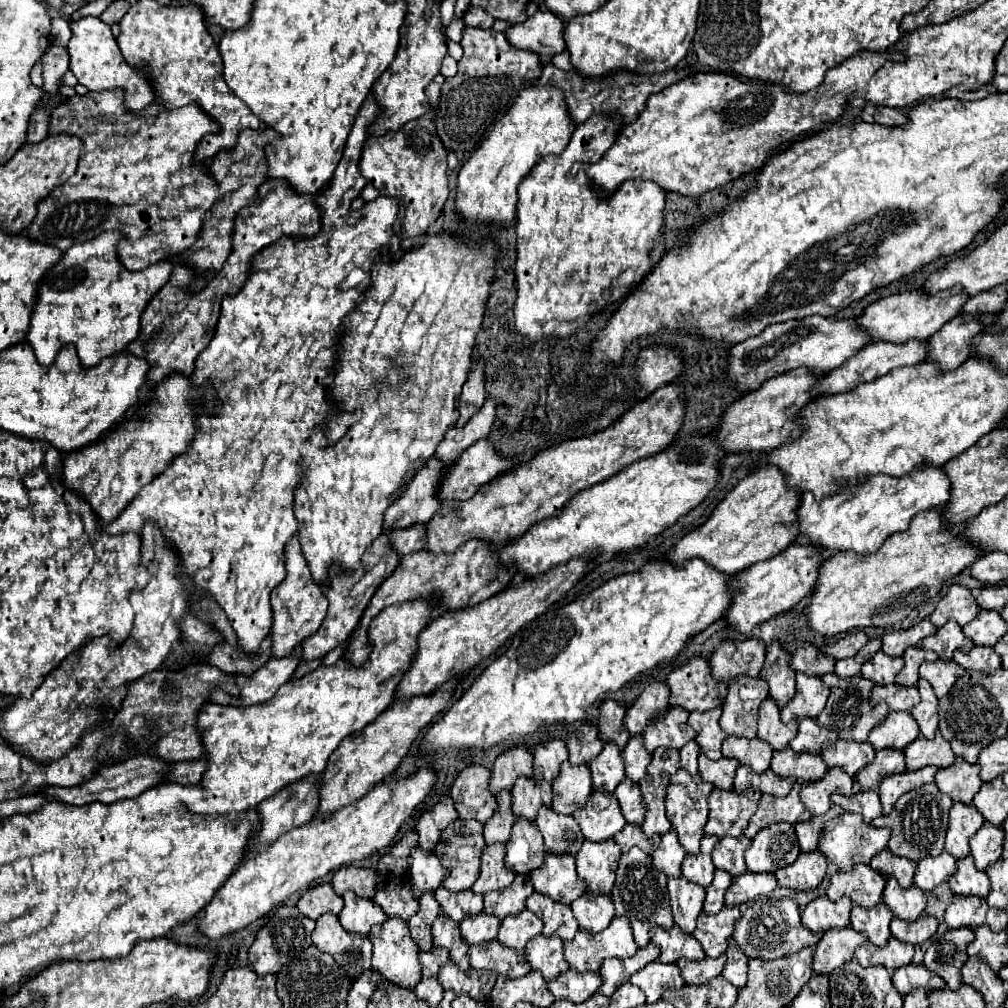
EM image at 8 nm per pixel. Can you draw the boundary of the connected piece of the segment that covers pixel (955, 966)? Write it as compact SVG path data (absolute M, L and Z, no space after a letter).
M970 927L948 929L944 937L934 941L924 957L924 965L940 975L950 989L958 989L962 985L962 963L968 959L966 947L974 941L974 931Z

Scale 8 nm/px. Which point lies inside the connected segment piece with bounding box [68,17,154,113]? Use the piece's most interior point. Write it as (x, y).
(95, 60)

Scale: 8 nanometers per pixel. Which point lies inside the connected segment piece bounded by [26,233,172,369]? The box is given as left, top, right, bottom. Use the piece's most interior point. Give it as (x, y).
(87, 299)

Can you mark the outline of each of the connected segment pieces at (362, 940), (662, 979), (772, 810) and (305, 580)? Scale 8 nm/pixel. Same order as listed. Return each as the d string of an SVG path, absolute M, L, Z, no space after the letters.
M326 913L316 921L312 941L318 949L330 953L352 979L370 967L372 943L368 937L346 931L334 913Z
M648 963L642 971L634 973L630 979L632 985L640 987L646 995L648 1003L654 1003L662 997L666 989L678 989L684 985L684 979L678 971L676 963Z
M796 783L786 797L762 795L762 799L758 803L758 809L752 815L744 835L752 839L760 829L764 829L772 823L778 823L778 821L798 823L798 821L808 821L810 817L812 817L812 813L800 801L800 785Z
M294 535L288 545L286 545L286 579L282 581L282 585L278 585L272 593L272 613L274 613L274 623L272 623L272 657L286 657L290 655L290 651L294 649L294 645L298 645L300 641L304 641L306 637L314 635L314 631L318 631L322 619L326 617L326 609L328 609L328 601L322 593L320 583L316 583L310 575L308 563L302 555L300 543L298 543L298 535Z

